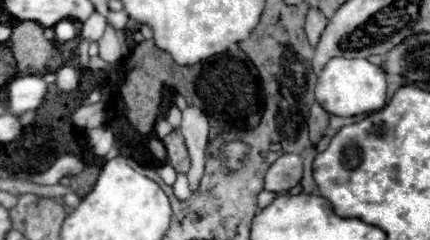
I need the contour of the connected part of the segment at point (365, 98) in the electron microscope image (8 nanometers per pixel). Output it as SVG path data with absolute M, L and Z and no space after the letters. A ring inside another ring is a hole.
M334 57L320 71L314 95L316 95L316 101L330 115L352 117L352 115L372 113L382 109L382 105L386 103L386 75L378 65L372 65L368 59Z

